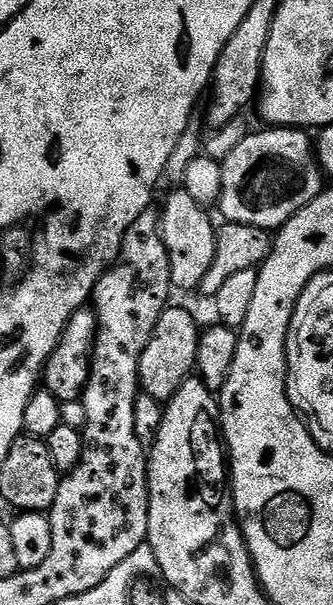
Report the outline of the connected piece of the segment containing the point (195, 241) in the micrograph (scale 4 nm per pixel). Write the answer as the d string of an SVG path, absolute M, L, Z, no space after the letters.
M172 190L160 212L160 233L170 258L170 278L173 289L184 292L199 289L206 270L214 263L217 225L208 217L209 209L199 204L183 190Z

